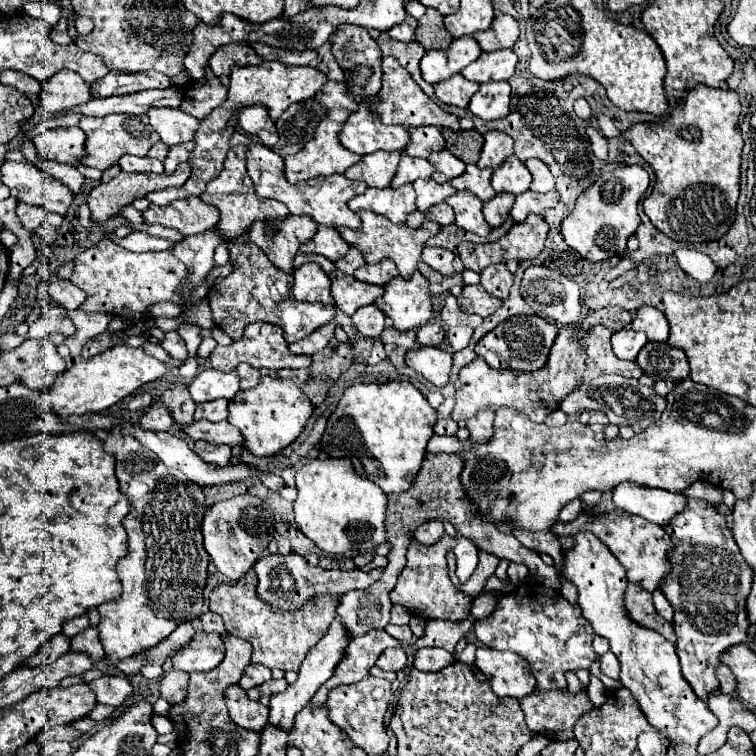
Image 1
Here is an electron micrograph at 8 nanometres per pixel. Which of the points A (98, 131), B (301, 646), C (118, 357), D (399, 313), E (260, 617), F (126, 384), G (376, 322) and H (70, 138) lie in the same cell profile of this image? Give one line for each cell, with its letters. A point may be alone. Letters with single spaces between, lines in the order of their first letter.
A
B E
C F
D
G
H

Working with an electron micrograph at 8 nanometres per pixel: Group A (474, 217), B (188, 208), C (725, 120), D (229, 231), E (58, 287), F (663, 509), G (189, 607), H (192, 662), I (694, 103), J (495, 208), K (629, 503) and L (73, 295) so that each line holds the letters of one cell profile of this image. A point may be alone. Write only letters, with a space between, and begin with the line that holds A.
A
B
C I
D
E L
F K
G
H
J

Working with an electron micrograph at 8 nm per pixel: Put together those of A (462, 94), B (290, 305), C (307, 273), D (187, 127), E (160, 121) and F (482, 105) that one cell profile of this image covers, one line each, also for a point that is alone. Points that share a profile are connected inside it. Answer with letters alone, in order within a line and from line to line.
A
B
C
D E
F

